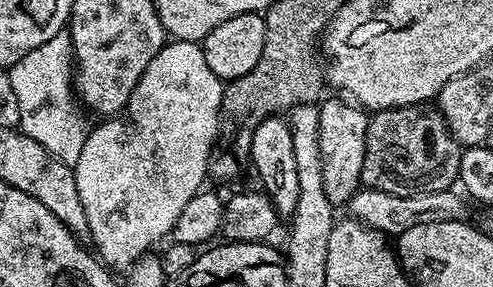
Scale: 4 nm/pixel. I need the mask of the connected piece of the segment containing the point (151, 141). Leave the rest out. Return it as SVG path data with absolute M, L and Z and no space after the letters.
M170 39L159 50L159 54L155 54L155 58L151 58L151 62L147 62L147 70L143 70L143 78L139 78L139 82L131 94L131 98L125 103L123 111L118 115L102 119L101 125L94 132L92 129L86 135L83 151L79 153L79 162L73 168L75 186L79 190L79 202L83 202L83 214L87 214L88 237L92 237L97 246L97 248L95 247L96 255L110 269L128 269L129 265L134 264L140 256L144 256L150 251L149 244L159 243L164 236L166 239L172 233L175 221L179 219L179 214L183 211L183 206L187 206L187 202L191 202L191 198L195 198L195 194L202 191L204 184L201 183L204 182L205 171L209 168L209 155L213 152L217 131L220 130L221 124L223 125L222 95L223 82L217 77L215 70L211 70L211 66L207 66L204 47L195 41Z

